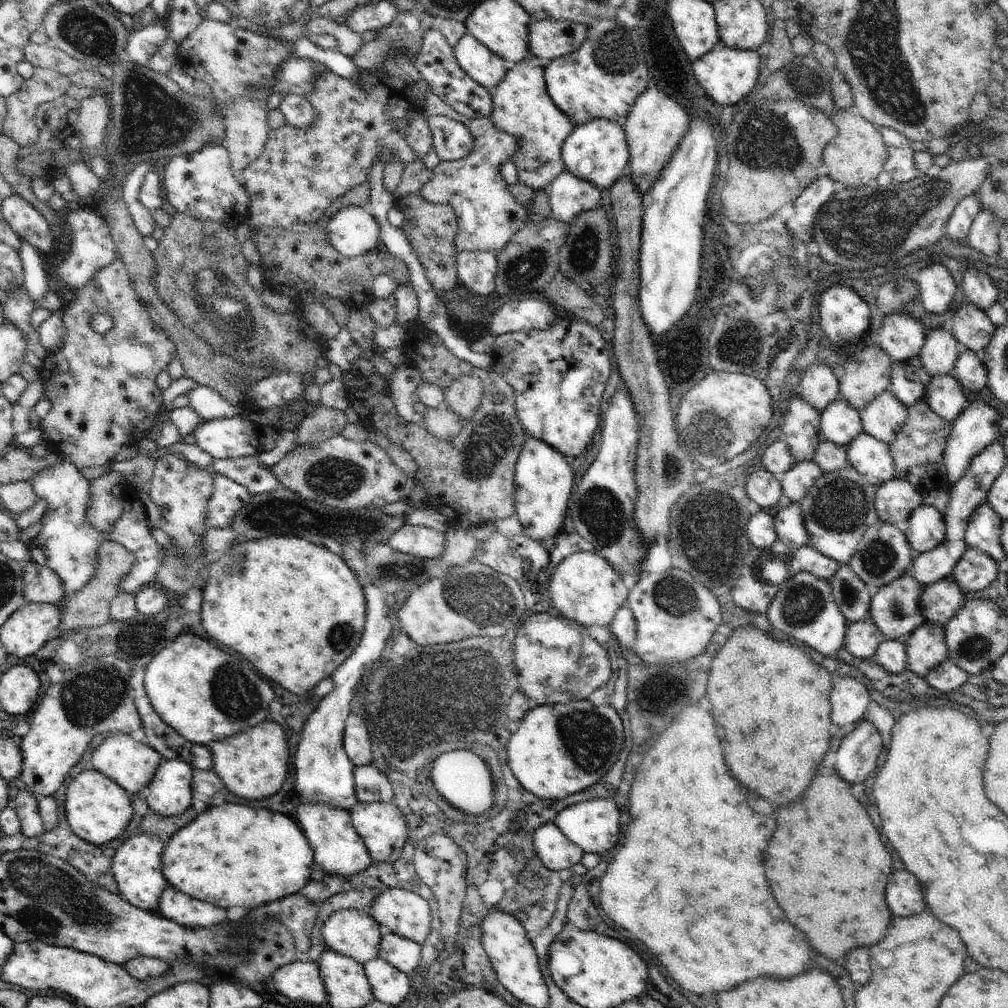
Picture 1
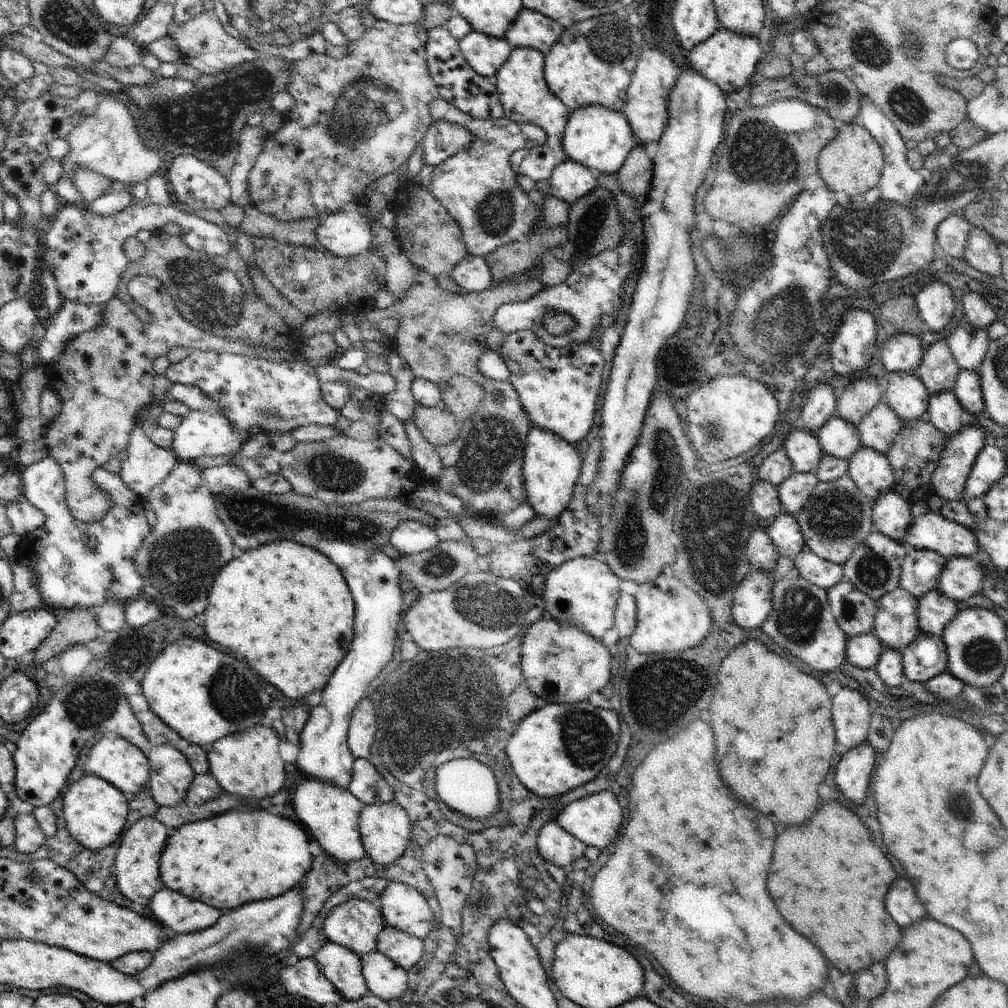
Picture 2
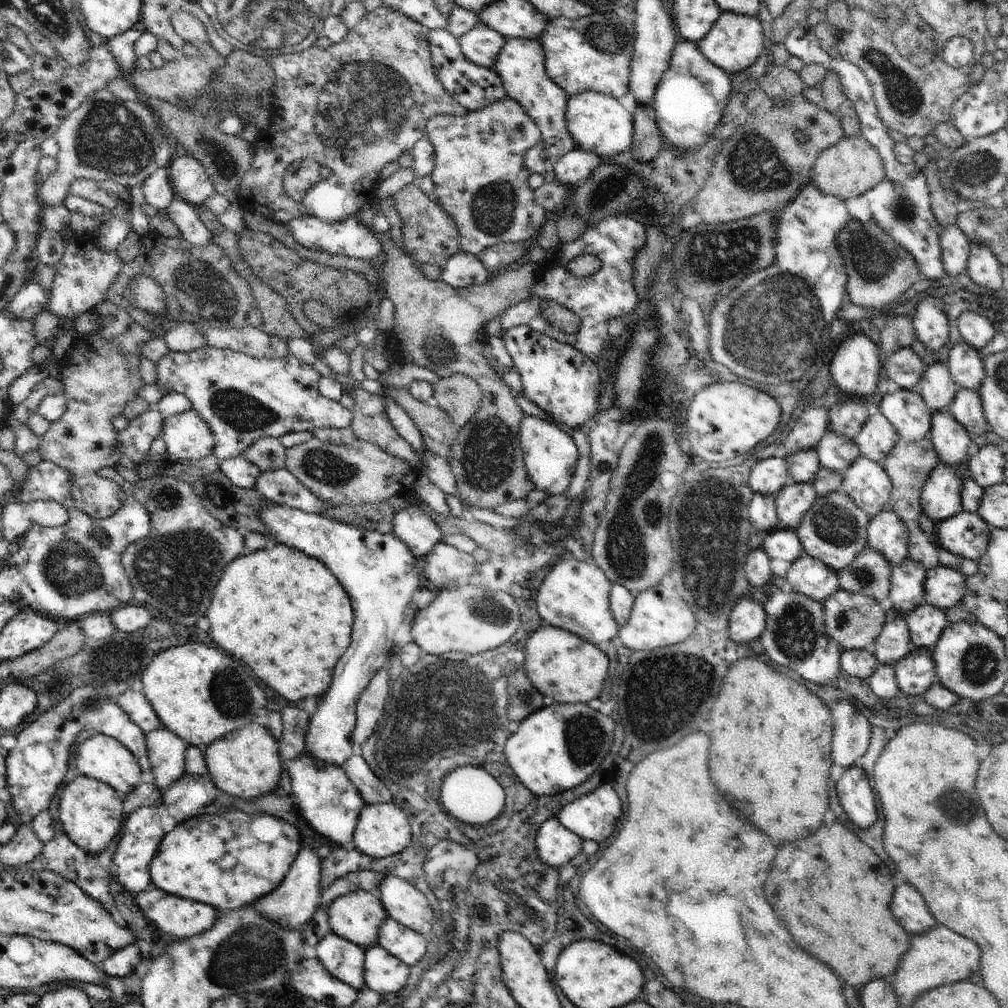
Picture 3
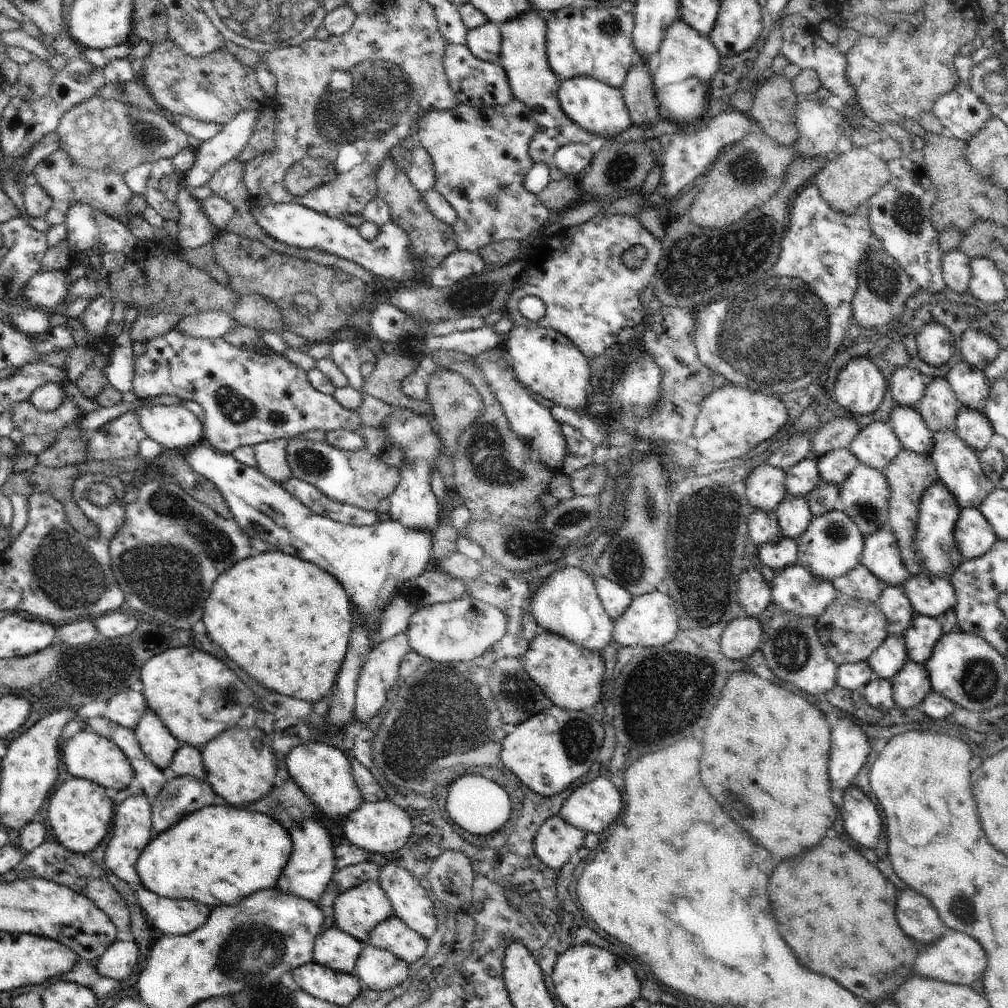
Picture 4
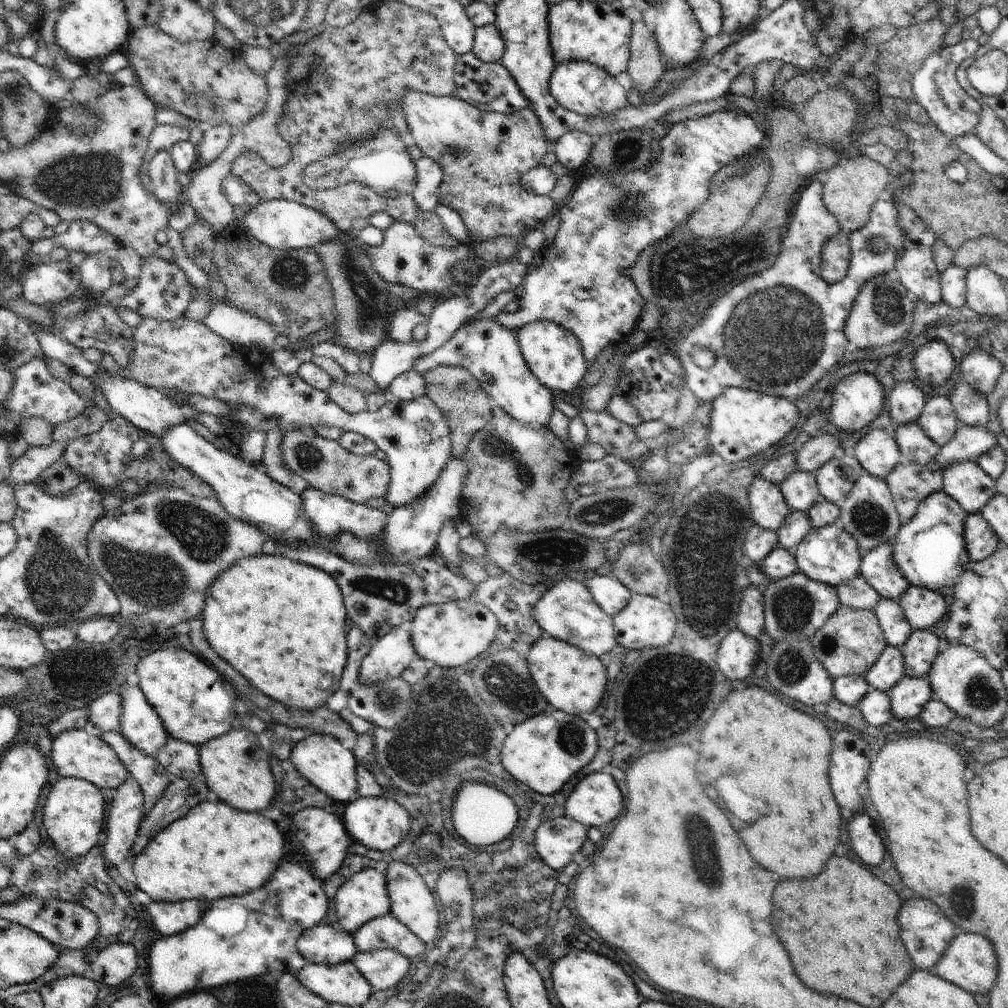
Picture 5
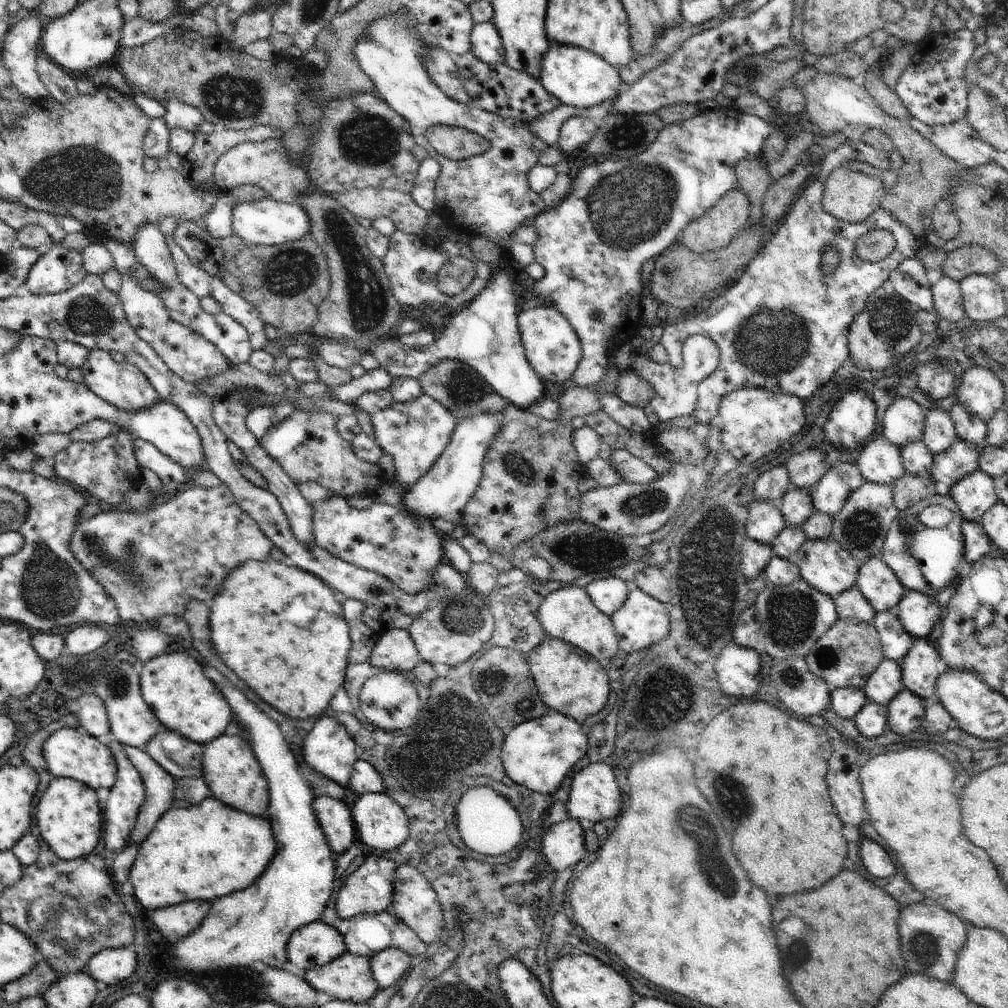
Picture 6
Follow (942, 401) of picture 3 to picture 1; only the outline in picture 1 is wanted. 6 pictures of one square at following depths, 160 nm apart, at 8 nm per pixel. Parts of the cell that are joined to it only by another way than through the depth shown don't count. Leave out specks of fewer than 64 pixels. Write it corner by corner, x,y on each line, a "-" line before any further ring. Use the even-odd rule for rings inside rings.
950,326
926,331
926,341
919,358
932,378
937,375
952,374
961,351

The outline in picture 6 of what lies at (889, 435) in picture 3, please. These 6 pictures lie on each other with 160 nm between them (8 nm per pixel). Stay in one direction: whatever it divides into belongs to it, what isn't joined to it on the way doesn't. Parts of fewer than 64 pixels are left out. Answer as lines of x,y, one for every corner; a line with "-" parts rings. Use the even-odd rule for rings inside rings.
878,436
859,450
857,465
867,481
892,486
905,471
902,461
900,448

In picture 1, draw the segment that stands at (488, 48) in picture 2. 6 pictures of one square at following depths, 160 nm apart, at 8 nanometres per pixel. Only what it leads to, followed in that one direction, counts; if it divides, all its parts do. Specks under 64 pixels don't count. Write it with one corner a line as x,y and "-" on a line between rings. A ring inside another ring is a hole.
464,34
453,49
460,68
484,88
495,90
506,76
505,59
478,42
472,34

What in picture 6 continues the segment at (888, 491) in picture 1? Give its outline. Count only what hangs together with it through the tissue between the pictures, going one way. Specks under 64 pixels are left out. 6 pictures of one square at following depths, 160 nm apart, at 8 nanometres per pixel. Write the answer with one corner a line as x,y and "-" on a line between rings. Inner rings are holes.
880,554
870,557
860,567
857,584
876,612
895,610
908,589
898,580

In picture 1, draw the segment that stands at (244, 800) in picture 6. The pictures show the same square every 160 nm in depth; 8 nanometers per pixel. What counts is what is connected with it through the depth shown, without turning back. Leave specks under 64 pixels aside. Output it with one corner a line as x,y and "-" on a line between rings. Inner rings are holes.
267,719
256,728
246,730
210,745
213,771
225,783
225,788
237,796
250,800
264,800
274,796
291,771
293,750
280,724

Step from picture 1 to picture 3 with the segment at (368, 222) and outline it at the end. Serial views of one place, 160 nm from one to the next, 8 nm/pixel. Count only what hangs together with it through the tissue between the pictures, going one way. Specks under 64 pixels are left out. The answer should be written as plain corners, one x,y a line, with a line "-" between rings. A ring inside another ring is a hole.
296,216
296,218
290,218
288,222
284,222
284,226
290,232
290,236
294,238
294,242
298,242
308,250
326,251
330,254
345,255
366,261
372,261
380,255
384,256
382,242
364,226
357,216
334,223
312,216

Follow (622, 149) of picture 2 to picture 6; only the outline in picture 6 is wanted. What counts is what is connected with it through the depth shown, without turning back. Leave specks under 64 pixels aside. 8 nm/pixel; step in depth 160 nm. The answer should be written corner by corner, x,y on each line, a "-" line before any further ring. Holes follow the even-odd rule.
551,43
541,63
541,85
558,98
561,104
576,108
597,107
623,91
623,82
617,68
582,47

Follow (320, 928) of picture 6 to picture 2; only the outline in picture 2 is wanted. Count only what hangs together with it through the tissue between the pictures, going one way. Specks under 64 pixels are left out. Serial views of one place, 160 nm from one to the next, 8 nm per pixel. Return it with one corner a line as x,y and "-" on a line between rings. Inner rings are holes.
326,942
314,959
322,974
340,990
344,1002
360,1000
369,993
358,954
336,942

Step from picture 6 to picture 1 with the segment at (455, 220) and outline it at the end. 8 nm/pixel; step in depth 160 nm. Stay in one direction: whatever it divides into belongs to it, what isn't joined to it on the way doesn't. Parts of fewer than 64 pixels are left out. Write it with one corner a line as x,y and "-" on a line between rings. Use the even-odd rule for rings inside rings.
432,92
426,93
422,100
424,101
424,110
421,113
424,116
429,118
434,115
444,115
468,126
474,134
474,144
473,149
462,158
455,161
441,160
432,169
431,179
419,190
420,196
429,203
450,203
452,205
459,228
453,242
457,251
460,253
462,251
486,251
498,254
507,245
507,242
510,242
510,238
519,230
522,230
522,227
532,218
530,208
520,206
516,202
514,195
509,191
509,184
502,178
499,171
499,166
503,165
503,162
516,152
520,139
498,130
488,117
471,120
464,118
463,114
457,113
449,104
446,104

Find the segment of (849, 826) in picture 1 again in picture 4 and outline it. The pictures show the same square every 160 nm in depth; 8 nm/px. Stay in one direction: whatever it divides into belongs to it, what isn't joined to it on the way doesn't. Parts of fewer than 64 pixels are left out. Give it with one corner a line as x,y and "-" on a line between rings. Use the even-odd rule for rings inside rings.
824,838
818,846
814,846
814,850
806,850
806,854
798,858
782,860
776,866
776,874
768,882
768,896
778,922
778,932
796,952
800,964
834,978
852,994
880,1004
882,1000
892,997
912,976
919,947
912,938
904,934
904,930
900,930
894,918
896,888
874,864
870,864
858,850
850,848
844,840

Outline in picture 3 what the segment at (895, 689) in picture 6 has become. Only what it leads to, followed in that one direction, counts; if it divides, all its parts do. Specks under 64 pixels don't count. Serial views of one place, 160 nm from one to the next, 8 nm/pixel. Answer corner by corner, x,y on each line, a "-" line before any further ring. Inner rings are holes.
886,607
884,628
871,647
880,665
894,665
914,650
906,616
898,614
892,607

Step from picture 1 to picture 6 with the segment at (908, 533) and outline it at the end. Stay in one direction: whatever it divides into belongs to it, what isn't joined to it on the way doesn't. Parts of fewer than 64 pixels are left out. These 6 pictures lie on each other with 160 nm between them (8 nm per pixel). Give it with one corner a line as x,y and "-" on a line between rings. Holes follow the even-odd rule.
965,520
961,524
961,531
964,535
965,562
968,566
990,555
995,550
994,544
981,522

